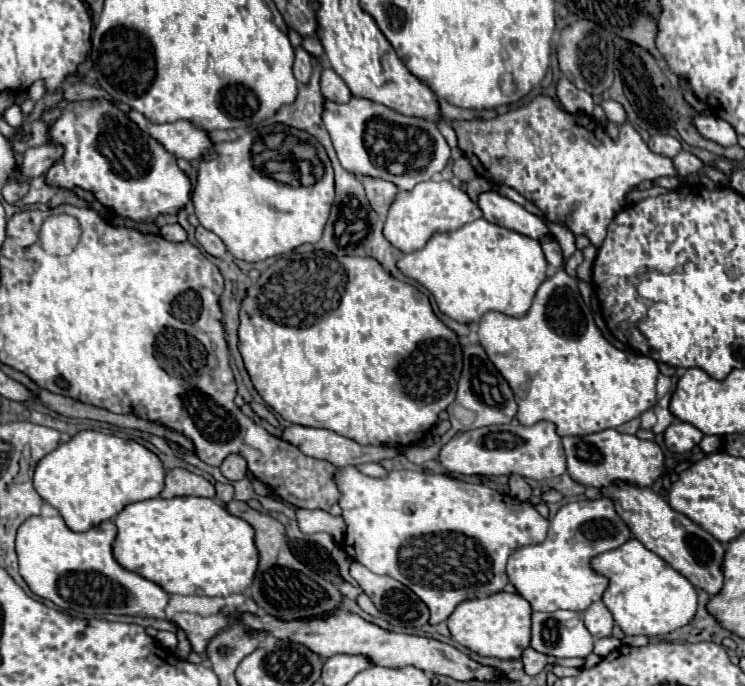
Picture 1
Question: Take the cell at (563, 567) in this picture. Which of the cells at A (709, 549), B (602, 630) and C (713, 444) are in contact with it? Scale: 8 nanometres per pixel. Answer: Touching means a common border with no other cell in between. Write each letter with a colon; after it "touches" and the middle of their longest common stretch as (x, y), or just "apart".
A: touches (618, 514)
B: touches (590, 604)
C: apart

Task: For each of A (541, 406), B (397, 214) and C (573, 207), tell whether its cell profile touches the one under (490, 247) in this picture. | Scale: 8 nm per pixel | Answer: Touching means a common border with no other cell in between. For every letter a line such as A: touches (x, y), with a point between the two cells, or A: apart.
A: touches (514, 316)
B: touches (442, 232)
C: apart

